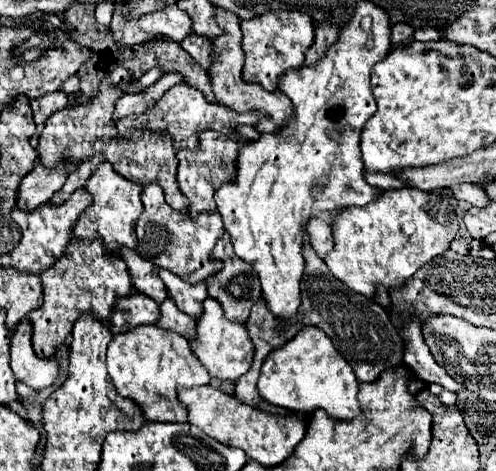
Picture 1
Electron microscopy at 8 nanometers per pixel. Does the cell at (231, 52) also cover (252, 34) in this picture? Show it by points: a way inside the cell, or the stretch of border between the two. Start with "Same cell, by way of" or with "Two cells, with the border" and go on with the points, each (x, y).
Two cells, with the border (240, 21), (242, 31), (241, 47), (245, 54), (242, 70), (243, 81), (259, 84), (267, 91), (277, 89)

